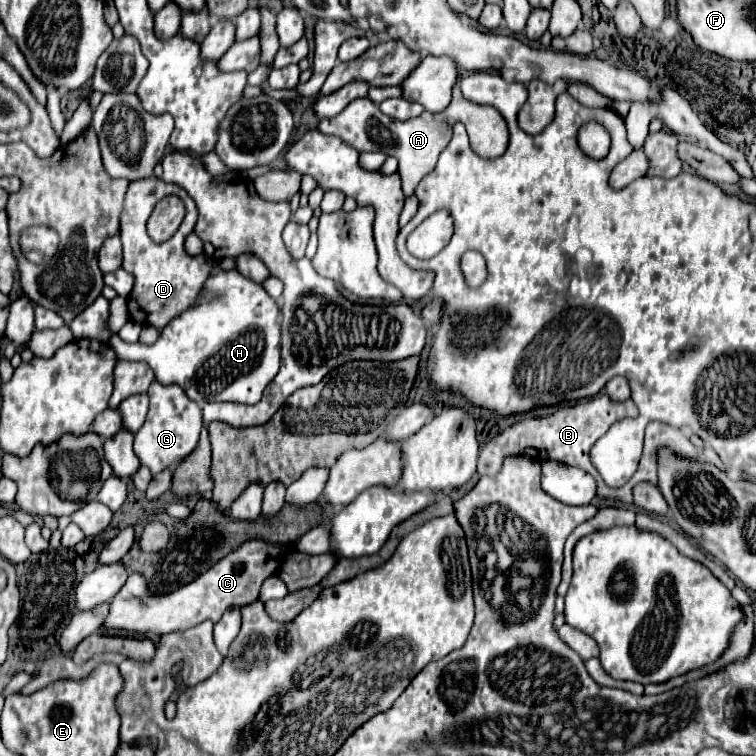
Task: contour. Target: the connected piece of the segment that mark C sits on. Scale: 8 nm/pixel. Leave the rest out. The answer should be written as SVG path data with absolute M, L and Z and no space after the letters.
M246 541L236 551L220 559L204 575L200 575L196 581L164 597L148 597L148 587L144 585L144 577L136 577L136 573L132 573L124 583L124 587L120 589L120 593L116 593L116 597L110 601L110 611L102 627L128 631L142 639L144 637L158 639L166 633L186 631L190 627L196 627L206 619L218 621L230 605L248 605L256 601L264 579L268 579L278 571L278 565L284 555L286 549L282 545L268 545L266 541Z

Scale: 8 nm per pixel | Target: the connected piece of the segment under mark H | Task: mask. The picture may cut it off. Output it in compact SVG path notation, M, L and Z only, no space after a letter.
M236 271L210 275L206 295L210 299L176 317L154 345L126 343L118 335L112 335L108 345L124 361L146 363L162 385L180 385L198 405L210 401L254 405L280 367L280 307L262 285Z

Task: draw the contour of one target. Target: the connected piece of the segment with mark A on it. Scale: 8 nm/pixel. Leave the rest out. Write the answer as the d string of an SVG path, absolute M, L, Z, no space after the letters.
M460 85L454 87L452 103L442 113L424 111L416 119L396 121L396 119L390 119L388 115L384 115L380 111L380 107L374 101L370 101L368 97L358 97L342 113L328 119L326 125L318 125L318 129L324 135L340 137L344 143L352 145L360 153L362 151L380 151L380 153L386 153L390 157L396 157L398 159L398 173L402 179L402 191L406 197L410 197L414 193L416 185L436 167L438 155L442 153L442 149L450 141L452 125L456 121L466 121L466 115L492 115L492 147L488 145L486 131L484 131L484 159L496 159L496 157L504 155L504 151L508 147L508 125L506 125L504 117L494 107L476 105L472 101L466 101L460 93Z

